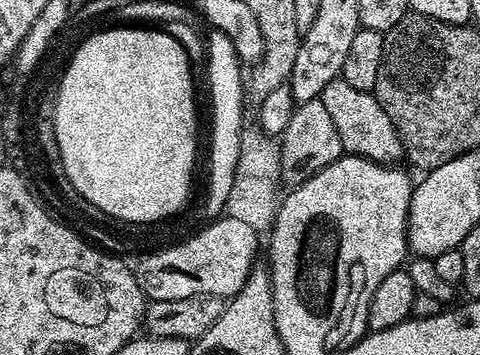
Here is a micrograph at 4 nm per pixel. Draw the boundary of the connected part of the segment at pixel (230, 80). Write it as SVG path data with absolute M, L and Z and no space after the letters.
M217 30L206 35L208 52L208 102L210 104L210 131L212 148L208 151L208 204L204 211L208 217L216 217L225 210L230 187L234 182L235 165L238 164L240 135L246 128L244 122L244 99L246 103L246 79L240 68L242 62L230 37Z

